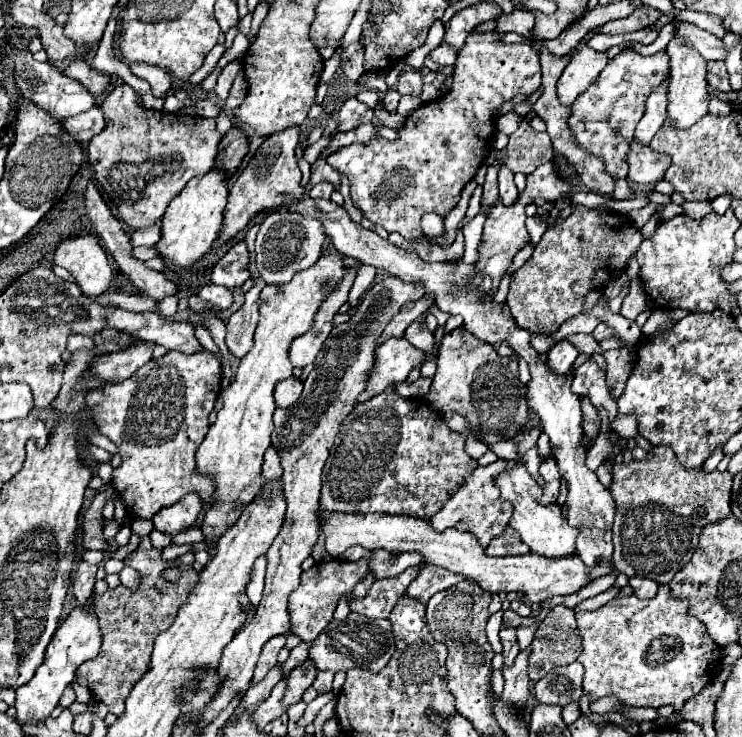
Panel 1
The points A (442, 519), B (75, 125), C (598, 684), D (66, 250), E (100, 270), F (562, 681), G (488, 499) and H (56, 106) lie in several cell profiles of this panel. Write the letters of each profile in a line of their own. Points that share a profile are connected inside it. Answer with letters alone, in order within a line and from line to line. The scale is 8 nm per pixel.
A G
B
C
D E
F
H

